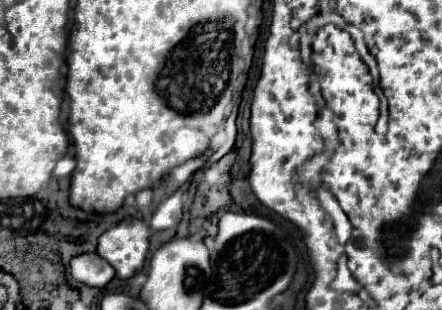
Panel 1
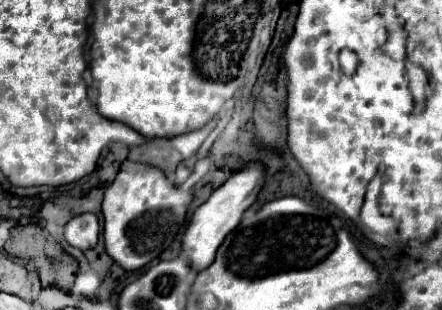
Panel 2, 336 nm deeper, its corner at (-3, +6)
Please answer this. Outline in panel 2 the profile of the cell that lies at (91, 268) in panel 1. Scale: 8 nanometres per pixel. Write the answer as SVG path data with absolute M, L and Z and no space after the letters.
M82 213L78 217L72 217L64 229L66 241L80 251L94 249L98 243L98 233L100 233L100 225L96 215L92 213Z

